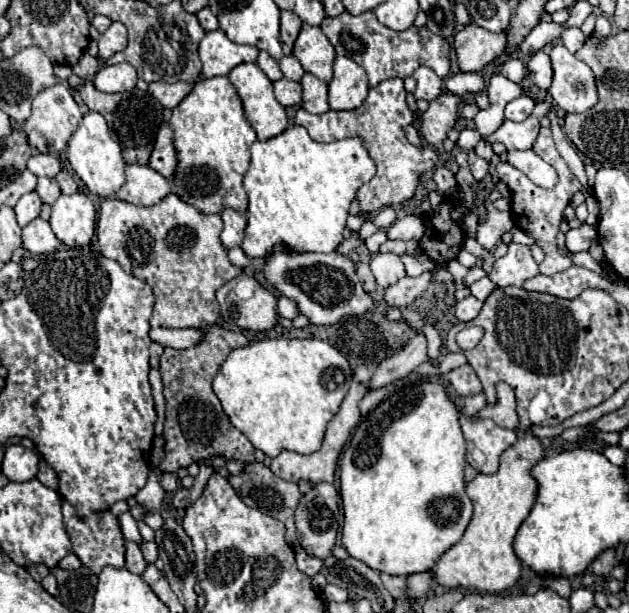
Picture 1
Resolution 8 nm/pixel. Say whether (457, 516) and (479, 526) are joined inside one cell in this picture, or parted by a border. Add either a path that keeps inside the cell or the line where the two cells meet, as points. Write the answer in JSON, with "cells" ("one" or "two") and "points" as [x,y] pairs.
{"cells":"two","points":[[433,570],[440,557],[464,536],[472,520],[473,505],[466,491],[467,484]]}

